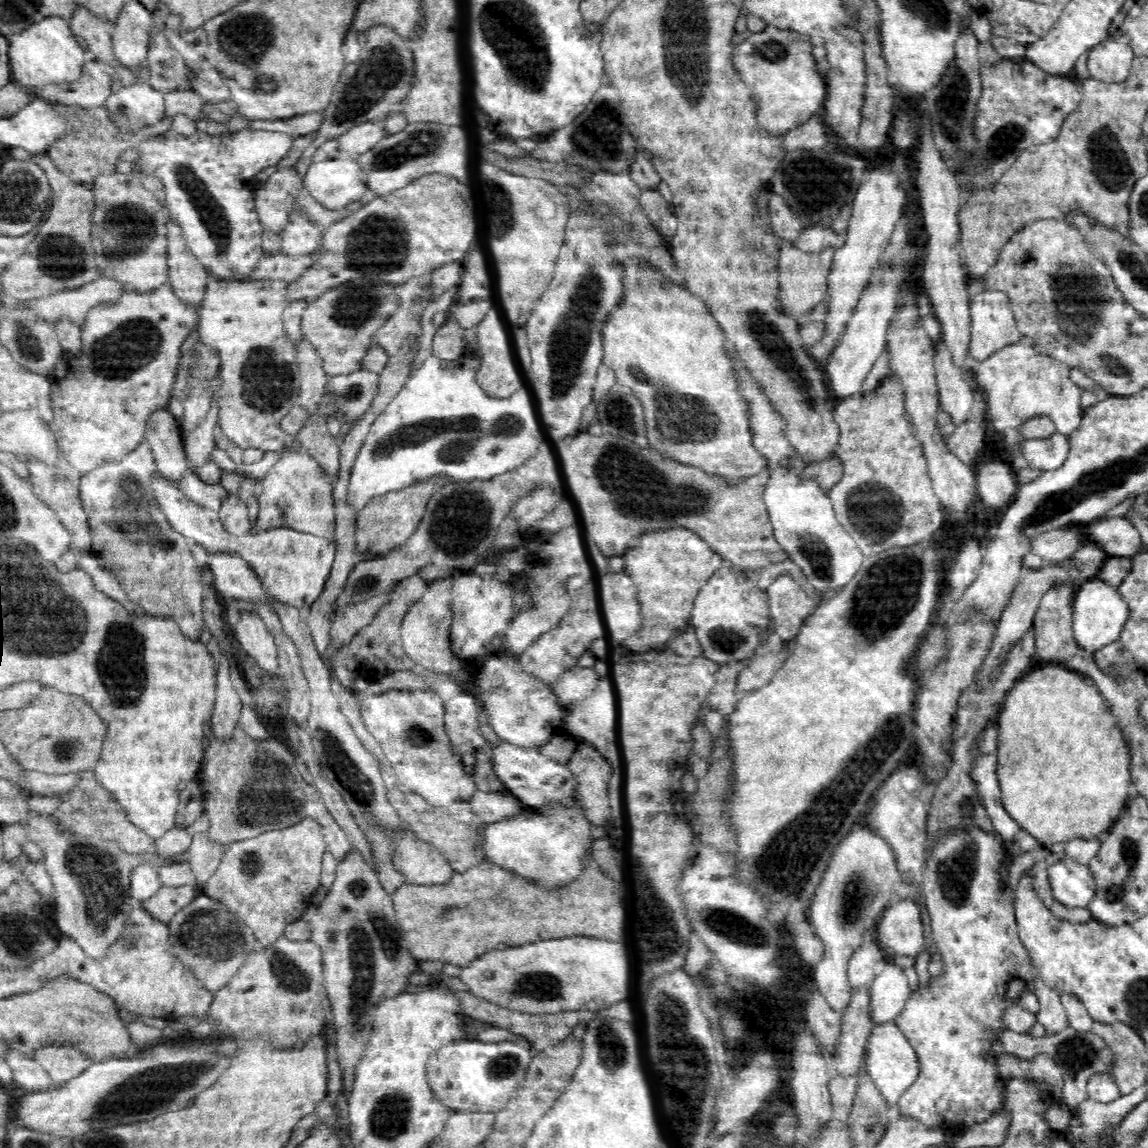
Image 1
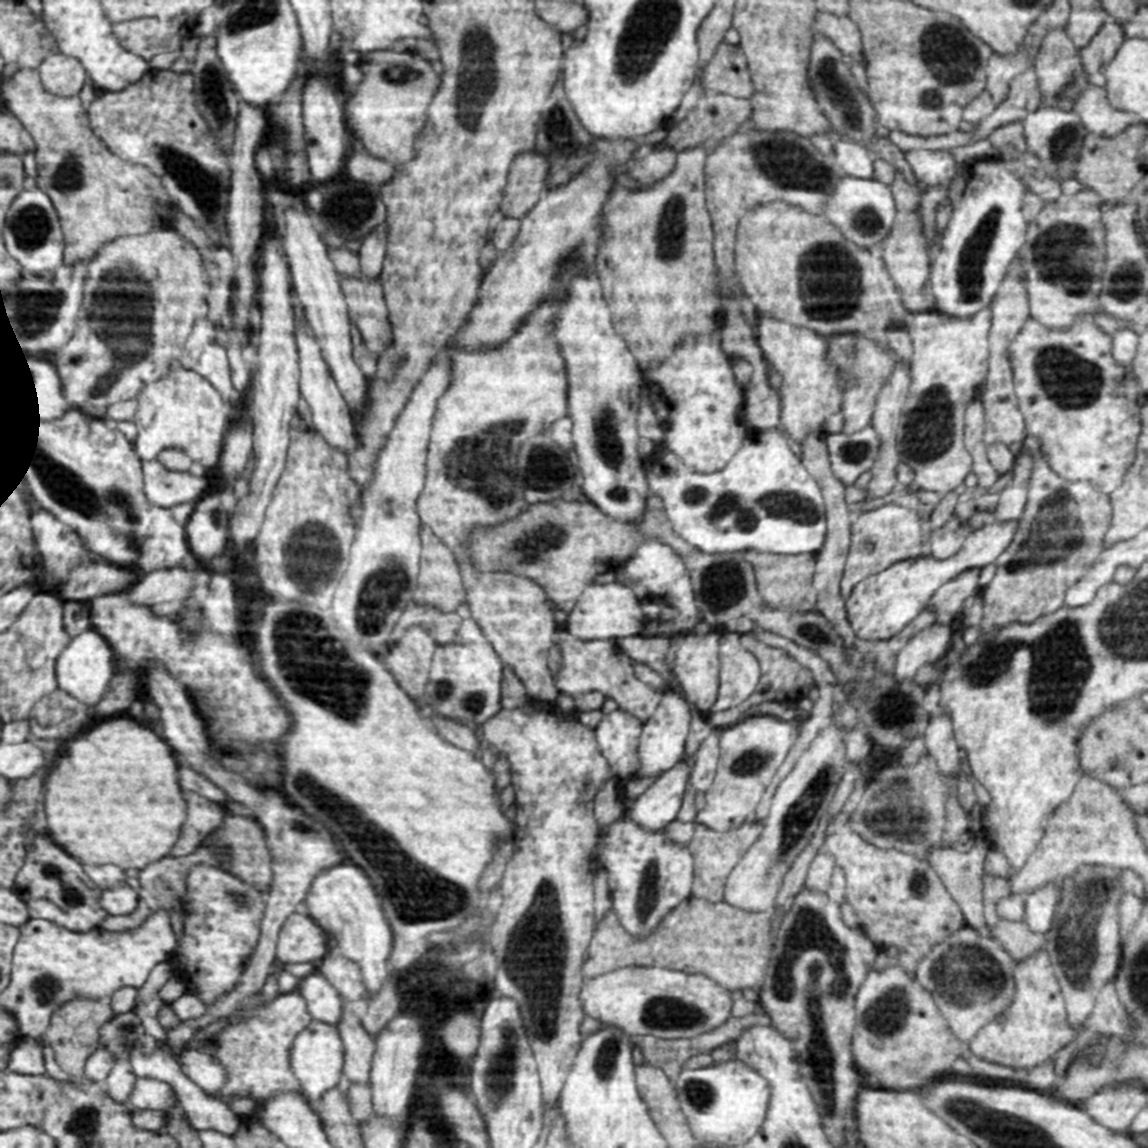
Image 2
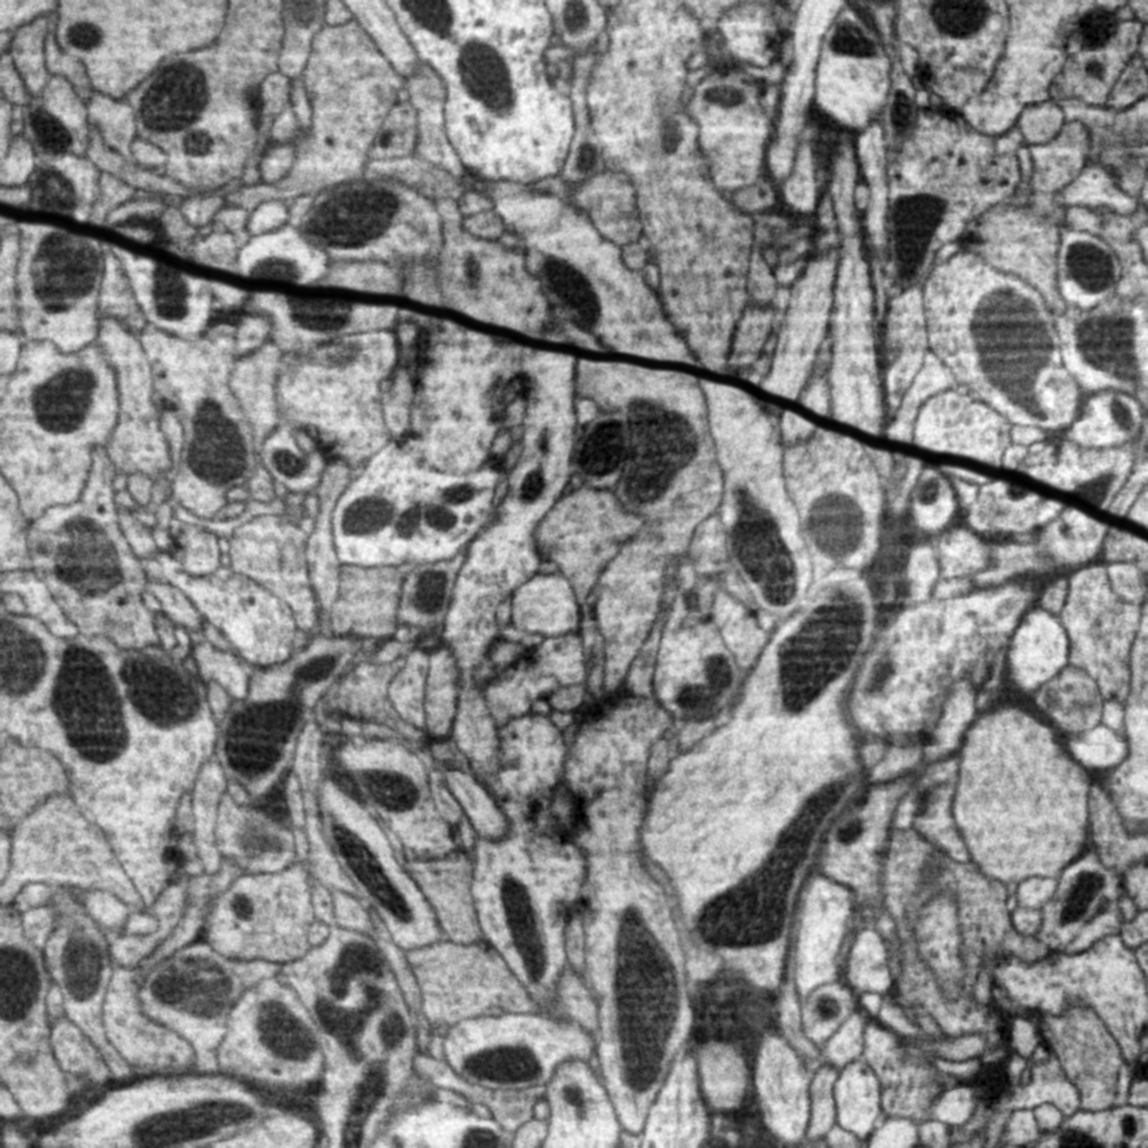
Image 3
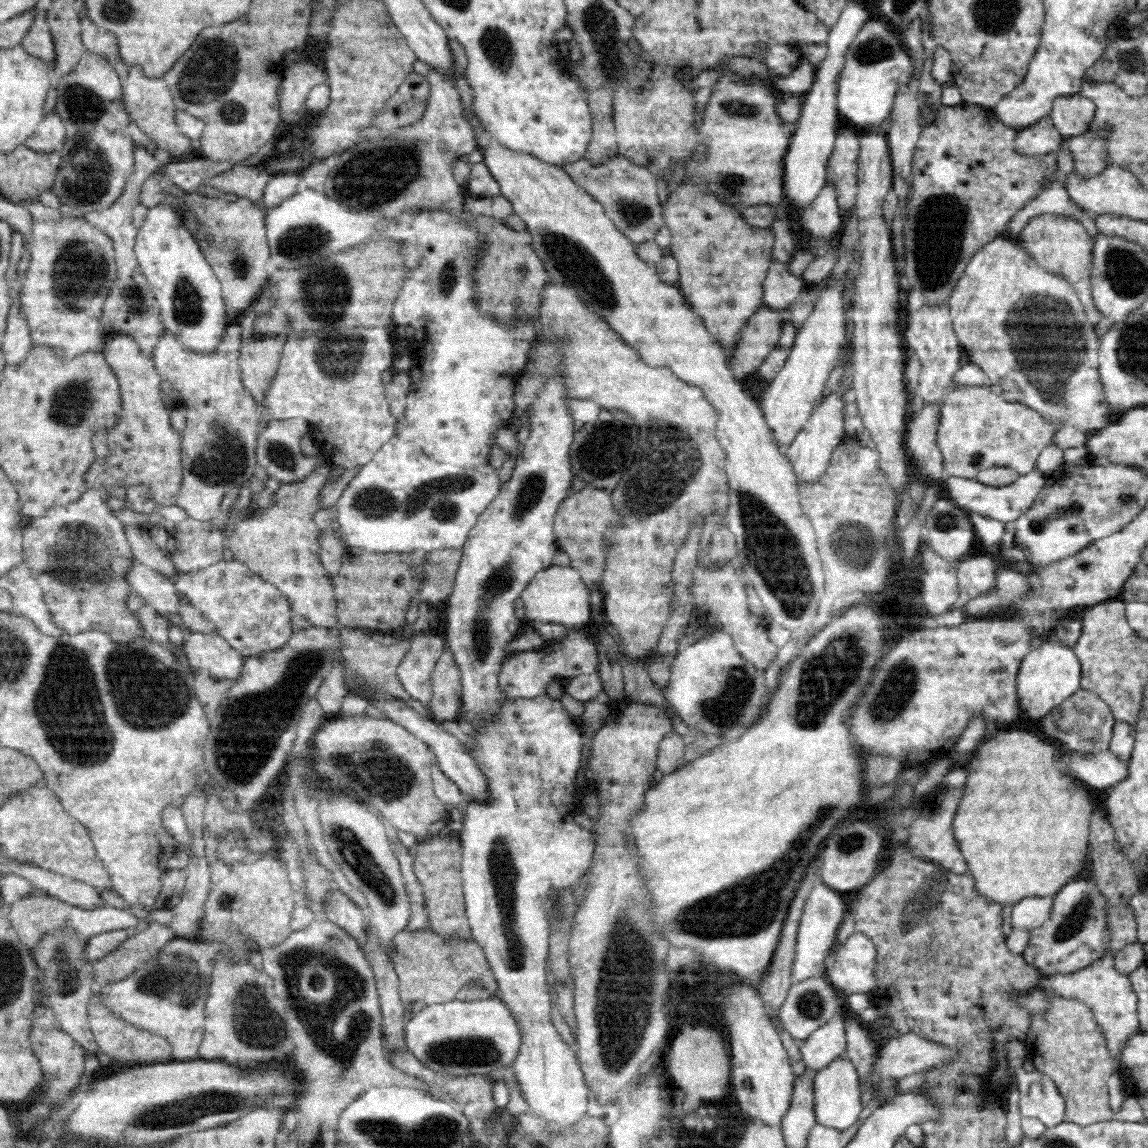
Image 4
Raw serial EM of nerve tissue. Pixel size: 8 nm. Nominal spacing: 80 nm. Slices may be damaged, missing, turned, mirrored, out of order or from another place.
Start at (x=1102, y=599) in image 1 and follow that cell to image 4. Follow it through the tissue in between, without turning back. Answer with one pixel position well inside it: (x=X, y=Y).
(x=1053, y=674)

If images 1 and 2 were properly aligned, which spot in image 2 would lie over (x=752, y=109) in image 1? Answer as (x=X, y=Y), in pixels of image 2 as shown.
(x=410, y=132)

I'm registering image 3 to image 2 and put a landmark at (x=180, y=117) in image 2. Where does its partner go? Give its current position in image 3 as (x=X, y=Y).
(x=933, y=156)

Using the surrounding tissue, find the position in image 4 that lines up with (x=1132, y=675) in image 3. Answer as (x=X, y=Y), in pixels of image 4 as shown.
(x=1147, y=702)

